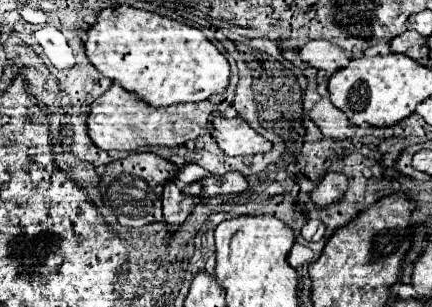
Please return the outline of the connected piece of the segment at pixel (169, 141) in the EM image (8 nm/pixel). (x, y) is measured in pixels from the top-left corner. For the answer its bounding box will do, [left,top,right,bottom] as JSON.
[87,82,215,152]

